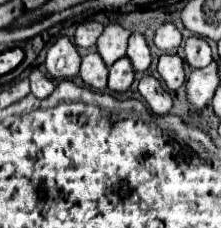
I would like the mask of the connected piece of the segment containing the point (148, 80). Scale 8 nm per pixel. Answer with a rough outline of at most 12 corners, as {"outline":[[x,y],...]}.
{"outline":[[154,76],[138,84],[142,98],[154,114],[168,114],[170,94]]}

